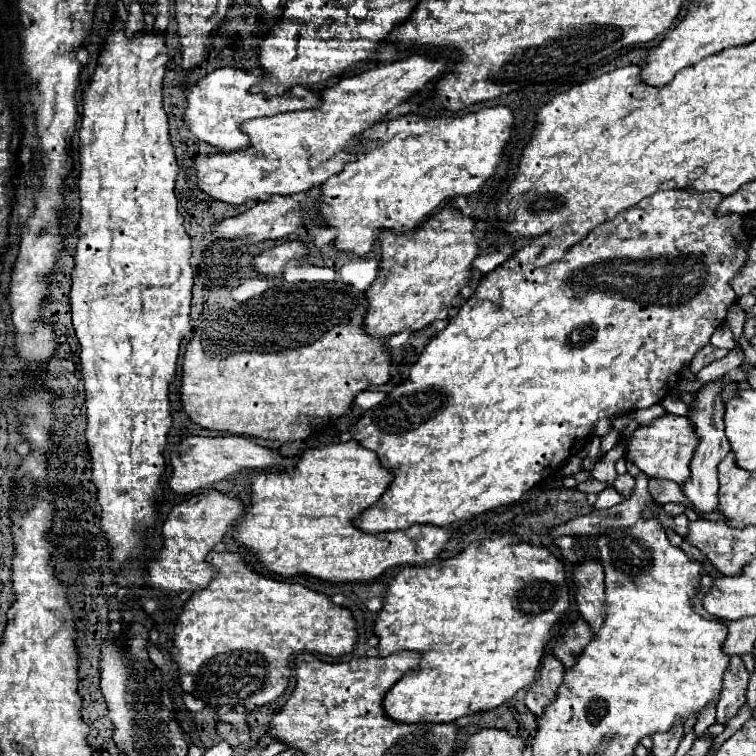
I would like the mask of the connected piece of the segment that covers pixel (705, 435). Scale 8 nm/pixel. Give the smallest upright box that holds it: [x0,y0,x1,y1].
[683,369,747,517]

